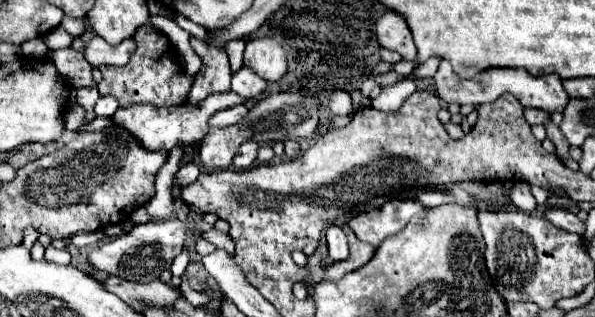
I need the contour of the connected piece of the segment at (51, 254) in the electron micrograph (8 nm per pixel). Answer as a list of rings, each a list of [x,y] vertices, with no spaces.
[[[49,246],[45,249],[44,259],[56,264],[68,265],[71,262],[71,255],[66,249],[57,249],[54,246]]]

